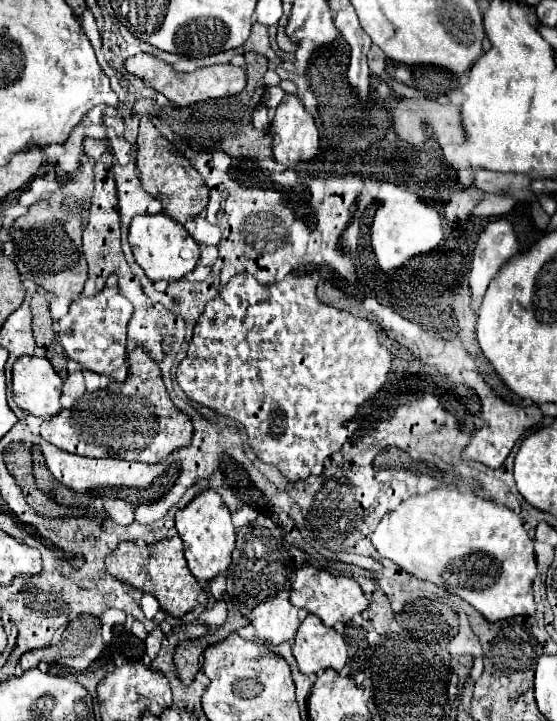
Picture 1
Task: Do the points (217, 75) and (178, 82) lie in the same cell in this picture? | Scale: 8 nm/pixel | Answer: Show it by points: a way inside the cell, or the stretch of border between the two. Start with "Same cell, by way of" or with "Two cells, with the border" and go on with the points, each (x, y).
Same cell, by way of (197, 74)

